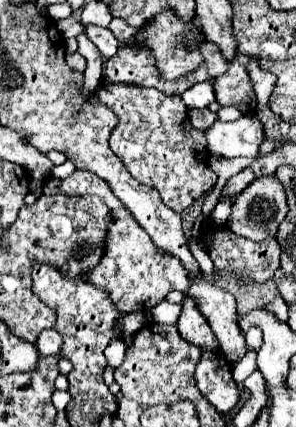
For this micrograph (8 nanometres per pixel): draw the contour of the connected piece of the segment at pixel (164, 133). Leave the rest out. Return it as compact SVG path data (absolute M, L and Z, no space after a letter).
M117 83L101 85L95 97L119 117L109 139L113 153L139 183L155 187L167 207L181 213L193 201L211 191L217 175L207 165L209 155L205 135L189 123L187 107L179 95L165 95L159 93L159 89Z

